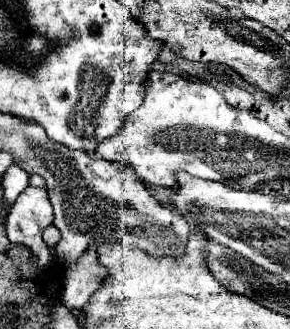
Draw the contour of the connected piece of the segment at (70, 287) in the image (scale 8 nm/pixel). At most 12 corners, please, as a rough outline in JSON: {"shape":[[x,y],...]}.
{"shape":[[94,247],[64,273],[60,301],[80,309],[106,269]]}

